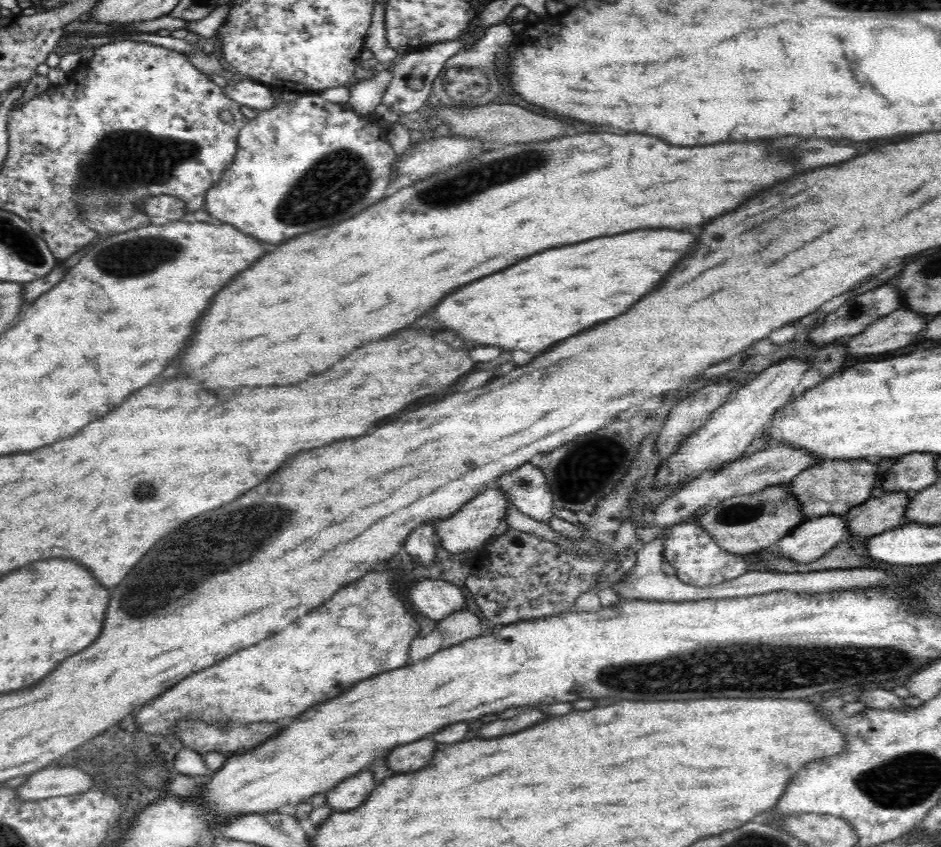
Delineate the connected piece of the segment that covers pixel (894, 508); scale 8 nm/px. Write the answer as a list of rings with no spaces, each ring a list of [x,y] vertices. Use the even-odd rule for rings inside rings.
[[[884,493],[852,508],[846,516],[850,538],[864,540],[886,530],[908,525],[906,508],[912,493]]]

